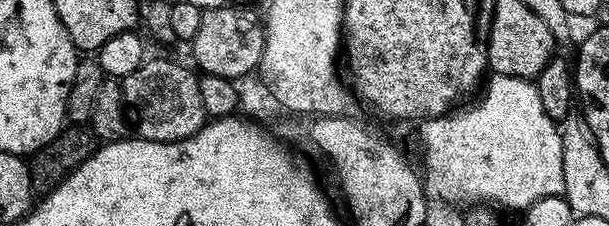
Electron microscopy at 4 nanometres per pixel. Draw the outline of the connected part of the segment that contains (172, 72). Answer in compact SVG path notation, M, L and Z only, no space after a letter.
M150 57L140 65L140 69L136 69L136 73L128 73L128 77L121 79L122 102L126 105L126 113L133 130L134 127L138 130L135 131L137 138L161 143L180 141L195 135L207 122L208 116L200 101L199 76L193 70L191 71L186 67L181 67L178 63L173 63L170 59Z

